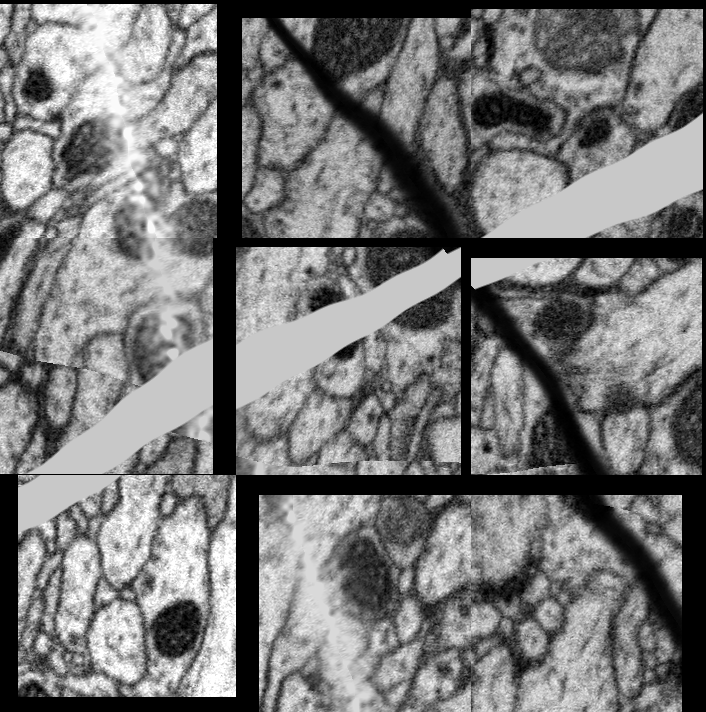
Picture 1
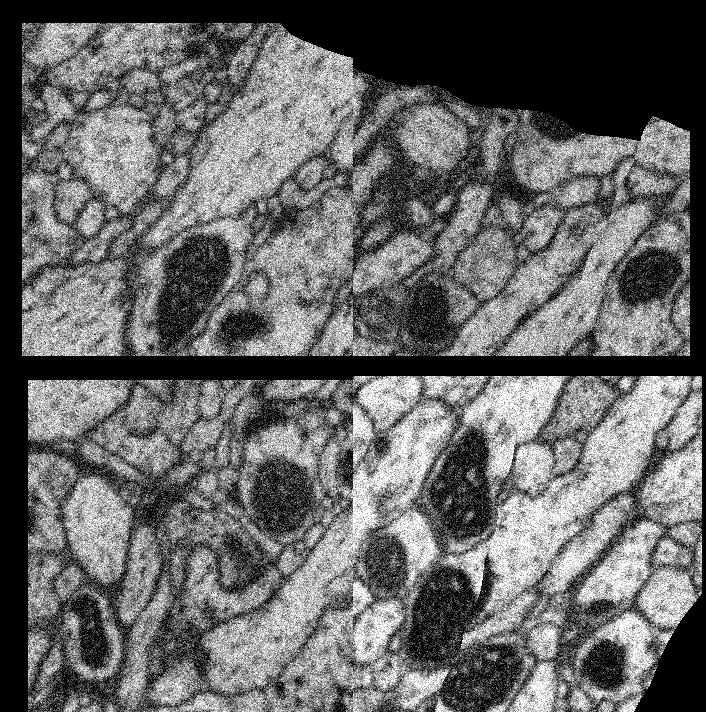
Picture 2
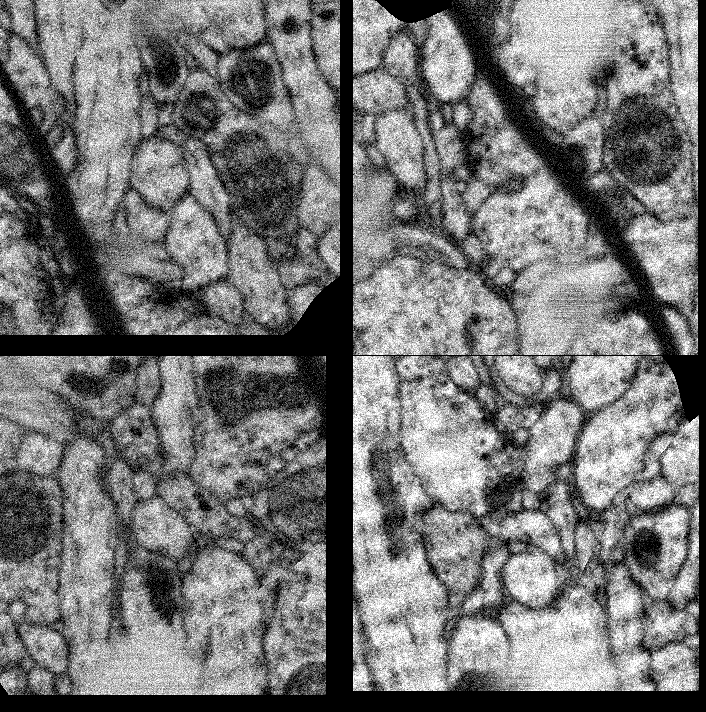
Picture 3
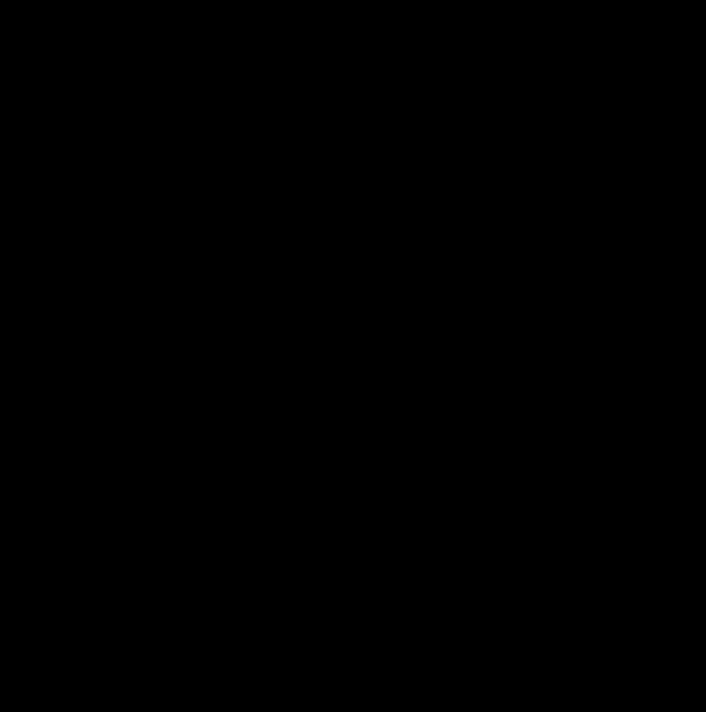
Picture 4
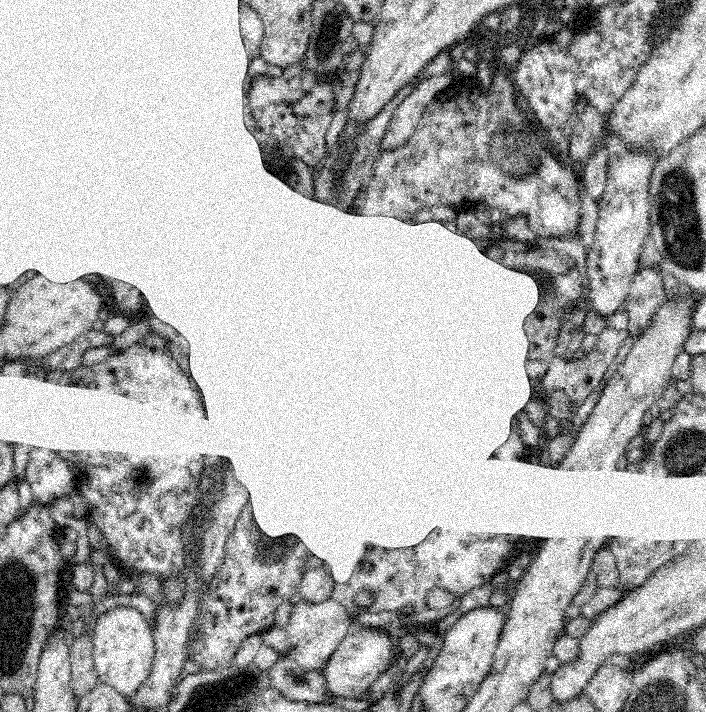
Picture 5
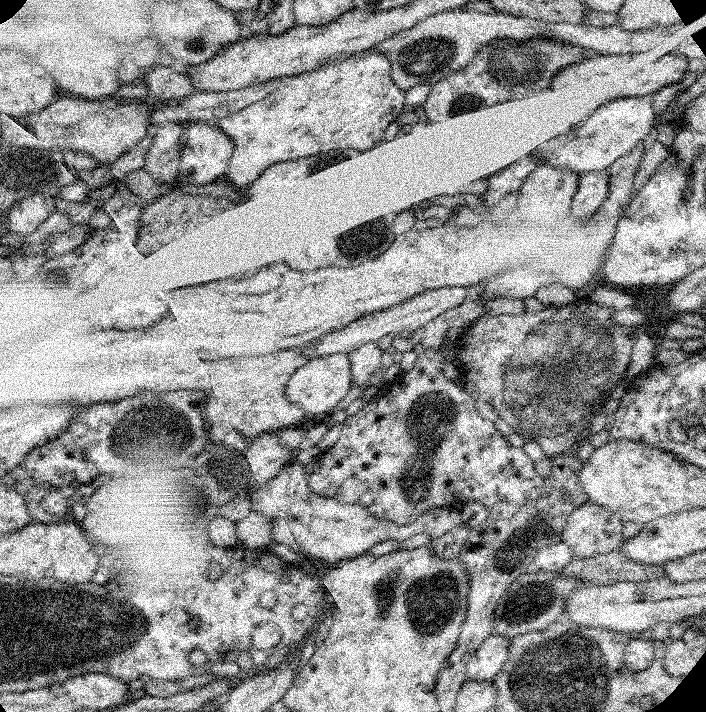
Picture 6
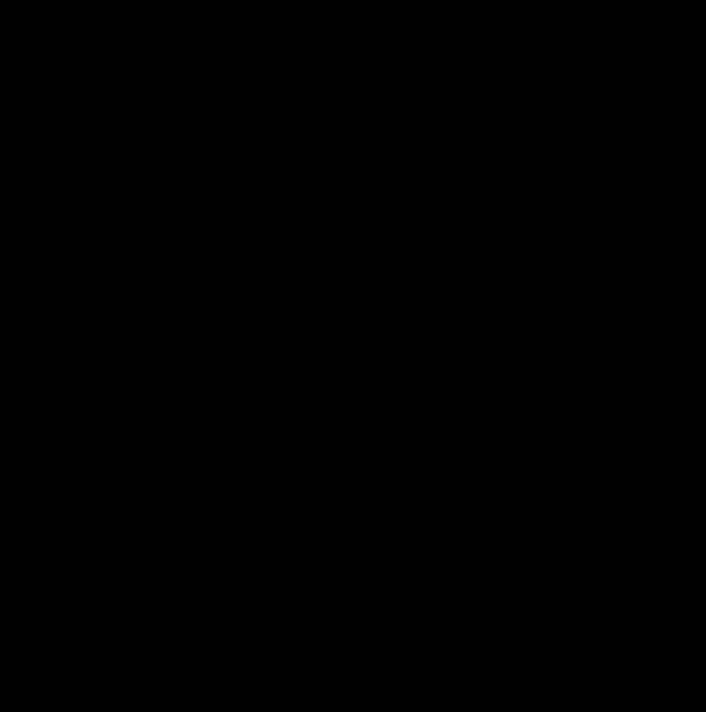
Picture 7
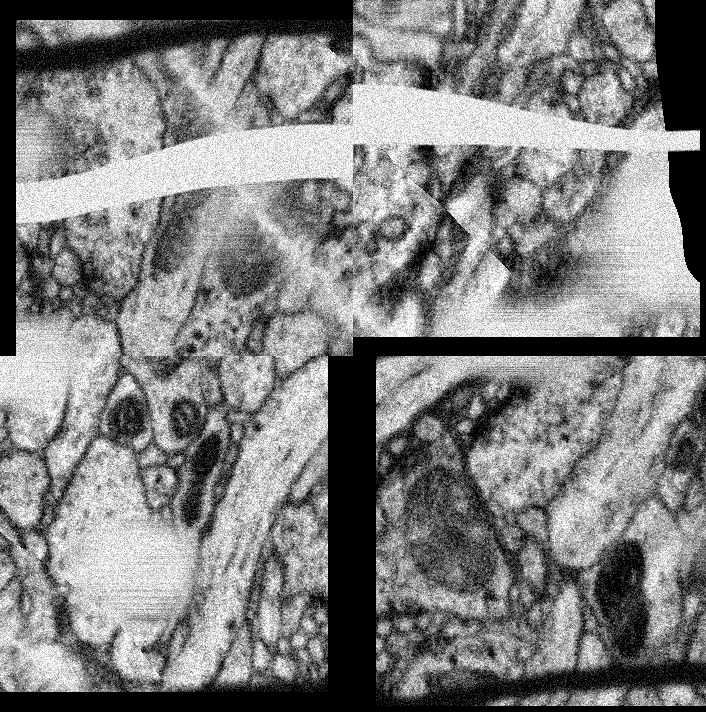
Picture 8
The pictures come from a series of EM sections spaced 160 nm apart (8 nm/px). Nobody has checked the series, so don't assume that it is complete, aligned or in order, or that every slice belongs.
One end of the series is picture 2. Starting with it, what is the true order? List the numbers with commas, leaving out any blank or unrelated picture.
2, 1, 6, 3, 8, 5

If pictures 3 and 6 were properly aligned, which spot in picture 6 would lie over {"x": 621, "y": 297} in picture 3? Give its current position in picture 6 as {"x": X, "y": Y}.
{"x": 321, "y": 470}

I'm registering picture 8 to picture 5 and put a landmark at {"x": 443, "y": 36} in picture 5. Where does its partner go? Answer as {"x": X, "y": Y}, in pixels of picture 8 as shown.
{"x": 383, "y": 431}

